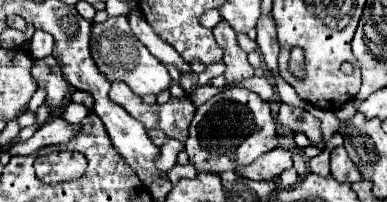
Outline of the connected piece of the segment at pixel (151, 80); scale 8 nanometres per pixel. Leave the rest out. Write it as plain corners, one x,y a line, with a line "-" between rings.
126,16
108,18
102,24
92,24
92,58
96,58
100,72
106,72
106,78
110,82
124,80
138,96
146,96
146,94
158,96
160,92
172,86
172,78
166,66
156,56
152,56
148,48
132,34

